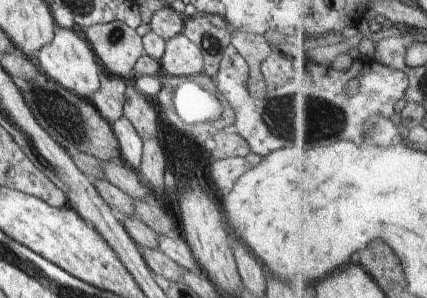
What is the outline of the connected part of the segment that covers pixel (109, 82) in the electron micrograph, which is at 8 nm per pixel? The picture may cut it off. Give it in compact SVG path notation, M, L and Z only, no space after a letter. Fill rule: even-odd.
M102 71L100 87L89 98L91 104L110 124L124 116L125 89L128 81Z

